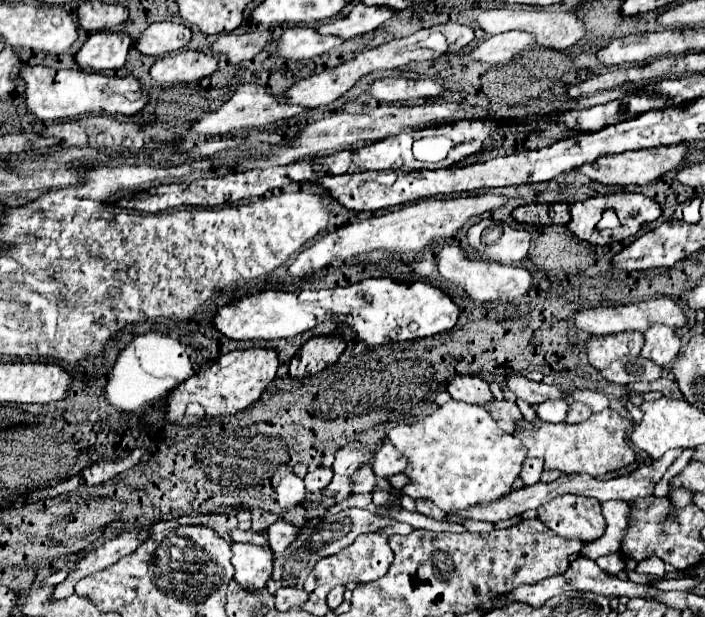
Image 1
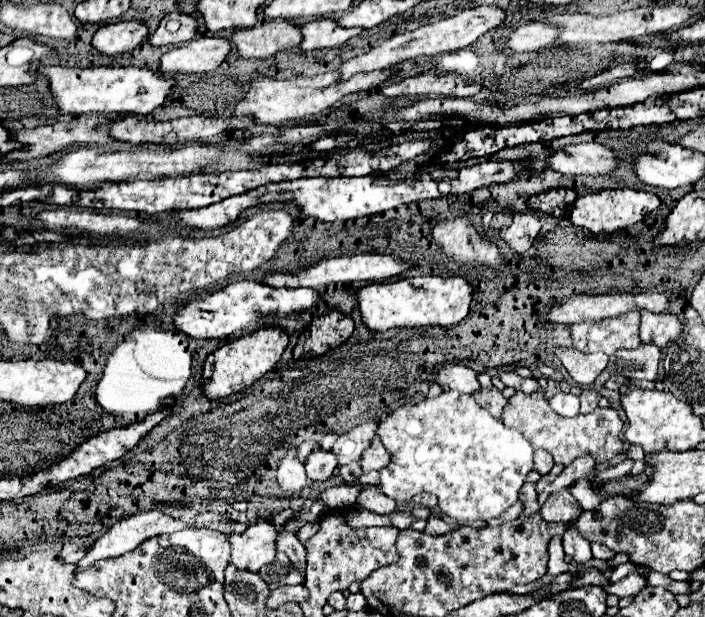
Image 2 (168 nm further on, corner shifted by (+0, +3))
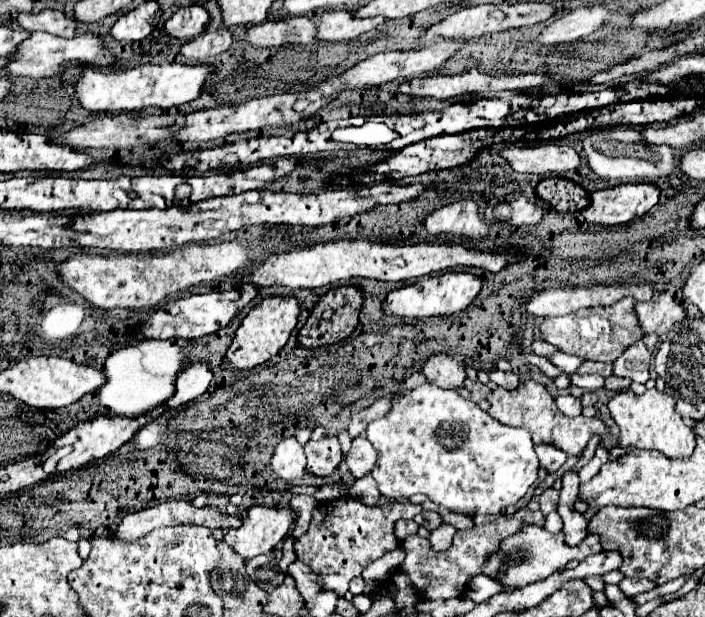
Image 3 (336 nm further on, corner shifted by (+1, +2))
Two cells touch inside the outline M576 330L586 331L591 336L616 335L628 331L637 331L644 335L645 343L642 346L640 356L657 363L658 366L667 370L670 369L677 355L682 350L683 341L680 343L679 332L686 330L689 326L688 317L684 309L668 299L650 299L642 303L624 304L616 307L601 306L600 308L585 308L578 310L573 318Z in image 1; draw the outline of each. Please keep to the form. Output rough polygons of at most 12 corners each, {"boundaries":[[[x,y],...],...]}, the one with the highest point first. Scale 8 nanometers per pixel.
{"boundaries":[[[668,299],[578,310],[576,330],[591,336],[652,324],[682,332],[684,309]],[[652,324],[640,356],[670,369],[682,350],[679,331]]]}

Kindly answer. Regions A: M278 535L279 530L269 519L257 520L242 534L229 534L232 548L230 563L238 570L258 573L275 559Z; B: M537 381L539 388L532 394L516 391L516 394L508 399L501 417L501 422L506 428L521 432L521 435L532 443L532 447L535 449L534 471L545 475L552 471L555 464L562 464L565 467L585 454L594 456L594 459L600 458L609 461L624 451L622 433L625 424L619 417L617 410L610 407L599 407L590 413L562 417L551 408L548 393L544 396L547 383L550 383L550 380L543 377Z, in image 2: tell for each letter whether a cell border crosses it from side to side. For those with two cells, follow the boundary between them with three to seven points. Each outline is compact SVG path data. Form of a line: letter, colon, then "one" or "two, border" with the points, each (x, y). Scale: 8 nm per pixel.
A: one
B: two, border (535, 449), (543, 448), (546, 450), (555, 463)

